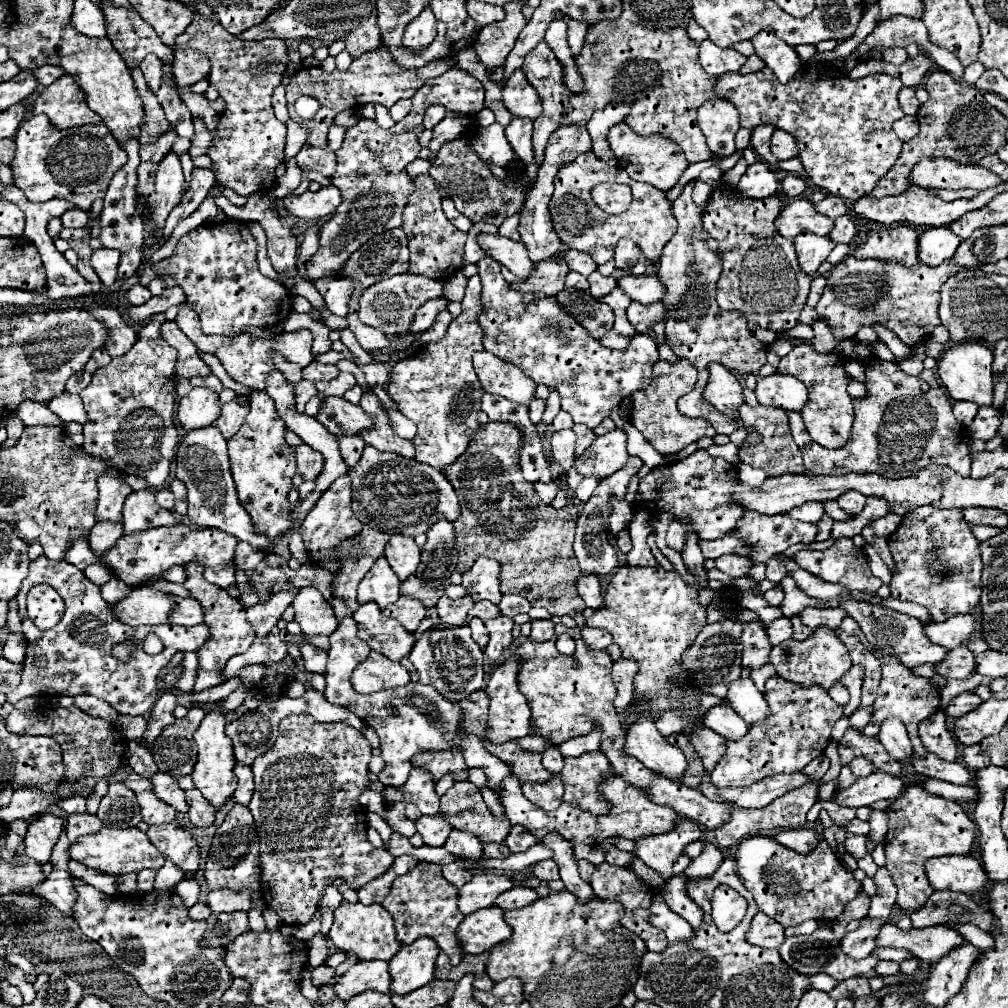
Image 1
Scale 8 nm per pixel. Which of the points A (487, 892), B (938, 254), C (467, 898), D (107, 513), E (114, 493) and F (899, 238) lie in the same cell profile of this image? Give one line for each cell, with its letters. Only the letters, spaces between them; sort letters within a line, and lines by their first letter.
A C
B
D E
F

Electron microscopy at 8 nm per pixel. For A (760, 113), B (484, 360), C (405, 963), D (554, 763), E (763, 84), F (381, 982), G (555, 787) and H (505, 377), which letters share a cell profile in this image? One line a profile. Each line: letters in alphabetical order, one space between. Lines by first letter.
A E
B H
C
D
F
G

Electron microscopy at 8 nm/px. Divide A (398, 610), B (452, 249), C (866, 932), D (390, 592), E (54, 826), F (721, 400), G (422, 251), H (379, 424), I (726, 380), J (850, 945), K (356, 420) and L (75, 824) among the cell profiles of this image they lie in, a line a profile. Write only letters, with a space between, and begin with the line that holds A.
A
B G
C J
D
E
F I
H
K
L

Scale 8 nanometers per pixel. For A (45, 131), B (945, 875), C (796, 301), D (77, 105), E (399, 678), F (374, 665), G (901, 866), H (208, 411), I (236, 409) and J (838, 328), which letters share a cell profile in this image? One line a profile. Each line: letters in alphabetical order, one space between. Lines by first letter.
A
B
C
D
E F
G
H
I
J

